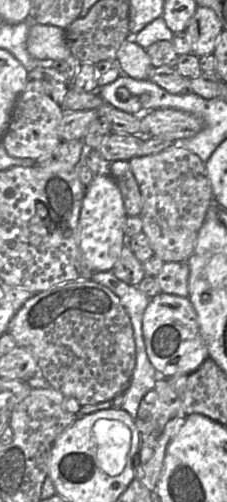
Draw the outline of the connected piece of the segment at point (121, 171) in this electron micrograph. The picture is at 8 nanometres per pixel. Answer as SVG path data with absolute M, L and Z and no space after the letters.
M118 160L108 164L108 173L117 184L128 216L139 216L142 207L142 195L132 173L129 161Z

